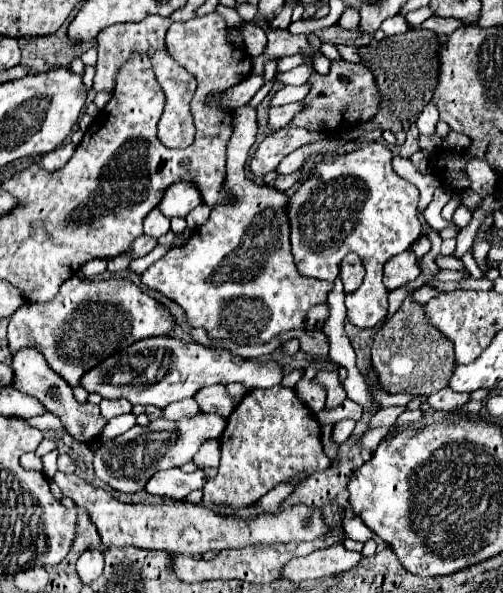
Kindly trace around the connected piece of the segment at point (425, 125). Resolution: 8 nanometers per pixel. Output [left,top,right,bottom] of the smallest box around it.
[417,104,439,136]

